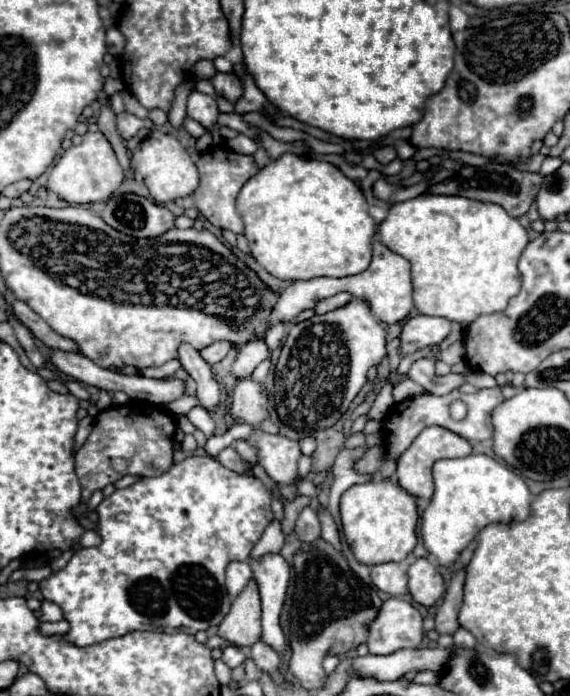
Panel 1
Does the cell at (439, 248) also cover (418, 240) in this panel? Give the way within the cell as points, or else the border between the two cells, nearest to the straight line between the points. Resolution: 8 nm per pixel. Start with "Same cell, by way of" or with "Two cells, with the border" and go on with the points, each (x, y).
Same cell, by way of (430, 245)

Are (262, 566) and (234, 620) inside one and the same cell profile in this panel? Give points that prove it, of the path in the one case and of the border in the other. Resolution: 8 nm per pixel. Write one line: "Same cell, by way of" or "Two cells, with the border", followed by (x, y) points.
Two cells, with the border (253, 578), (257, 582), (261, 600), (262, 638)

